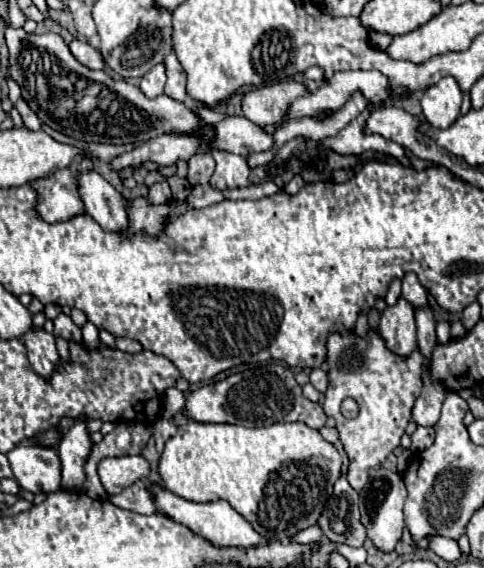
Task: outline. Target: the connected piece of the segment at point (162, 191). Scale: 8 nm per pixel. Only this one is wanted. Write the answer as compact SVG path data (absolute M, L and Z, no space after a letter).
M163 181L163 183L155 183L155 185L149 187L147 199L149 199L151 203L169 203L173 197L171 197L169 185Z

